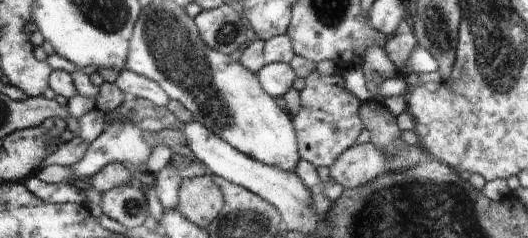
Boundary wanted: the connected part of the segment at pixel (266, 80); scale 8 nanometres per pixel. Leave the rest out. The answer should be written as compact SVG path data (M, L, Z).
M265 62L256 75L269 97L283 97L295 81L295 71L289 64L282 62Z

